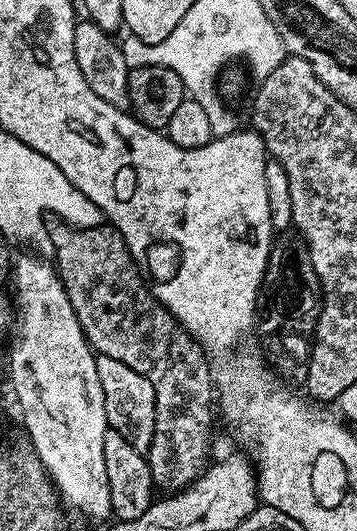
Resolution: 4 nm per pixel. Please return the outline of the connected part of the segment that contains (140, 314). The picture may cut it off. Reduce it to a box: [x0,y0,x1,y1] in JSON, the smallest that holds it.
[47,221,215,493]

